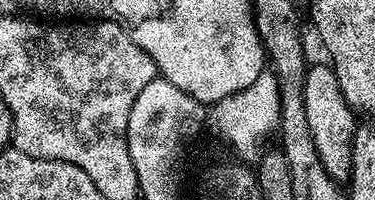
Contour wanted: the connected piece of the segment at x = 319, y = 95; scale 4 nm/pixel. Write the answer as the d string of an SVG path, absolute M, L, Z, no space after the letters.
M311 64L307 68L304 79L304 112L308 115L312 143L316 143L316 155L320 155L320 163L324 163L324 171L328 171L328 175L332 175L332 179L336 182L349 182L356 113L344 99L344 91L340 91L340 83L329 64Z

